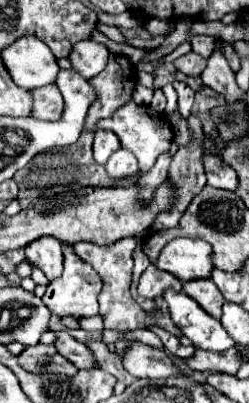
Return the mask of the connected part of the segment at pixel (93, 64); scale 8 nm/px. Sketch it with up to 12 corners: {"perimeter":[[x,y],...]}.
{"perimeter":[[87,39],[69,59],[77,73],[93,79],[105,69],[109,49]]}

